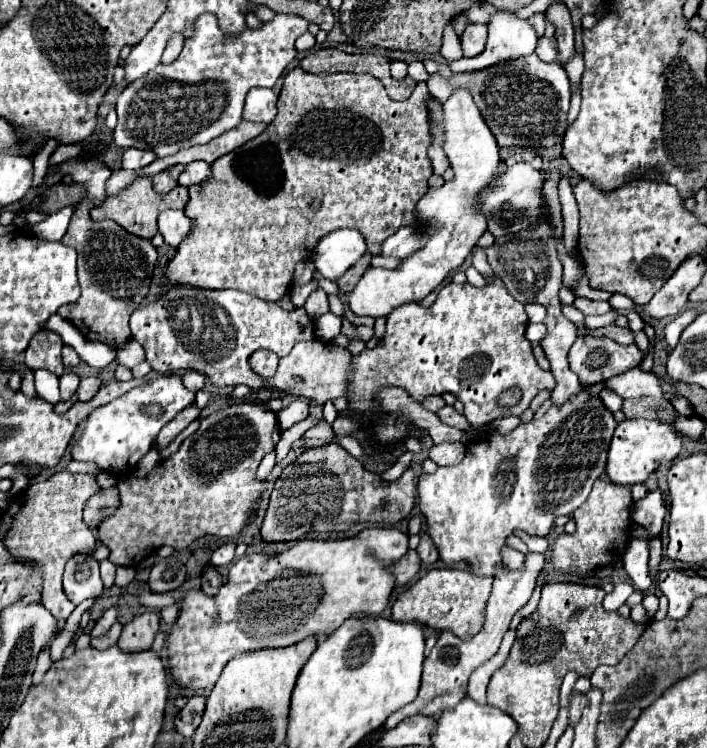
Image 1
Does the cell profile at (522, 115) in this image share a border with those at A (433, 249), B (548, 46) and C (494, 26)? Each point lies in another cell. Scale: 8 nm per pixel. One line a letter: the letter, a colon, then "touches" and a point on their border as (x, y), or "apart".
A: touches (478, 108)
B: touches (543, 59)
C: touches (497, 62)

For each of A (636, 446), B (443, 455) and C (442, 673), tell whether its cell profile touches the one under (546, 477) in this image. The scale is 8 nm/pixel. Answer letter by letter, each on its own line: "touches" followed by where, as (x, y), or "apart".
A: touches (609, 447)
B: touches (456, 463)
C: touches (496, 569)

